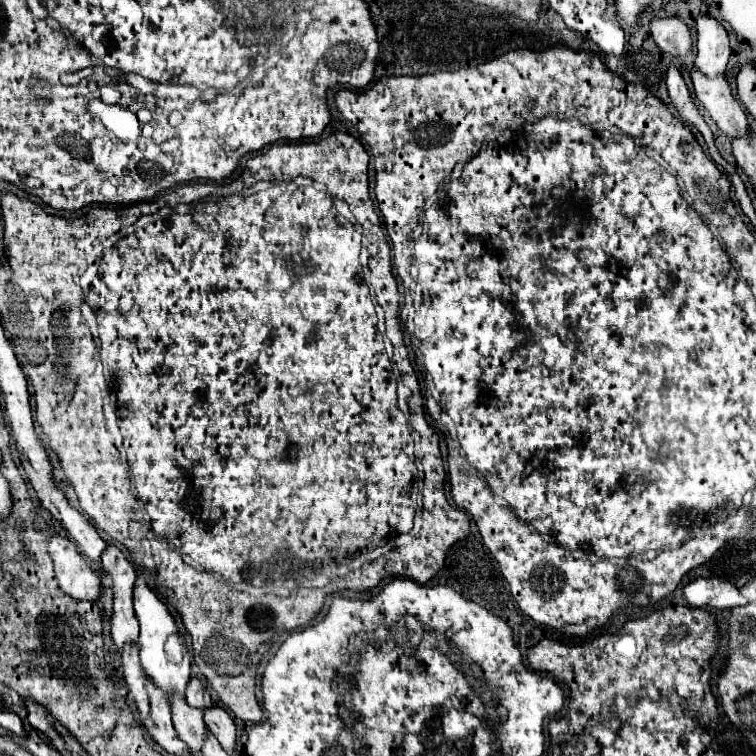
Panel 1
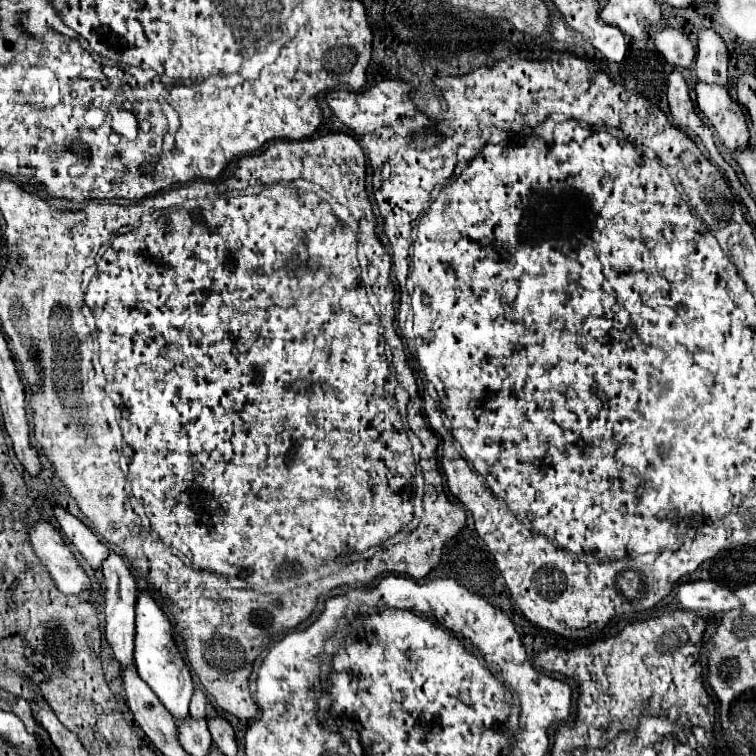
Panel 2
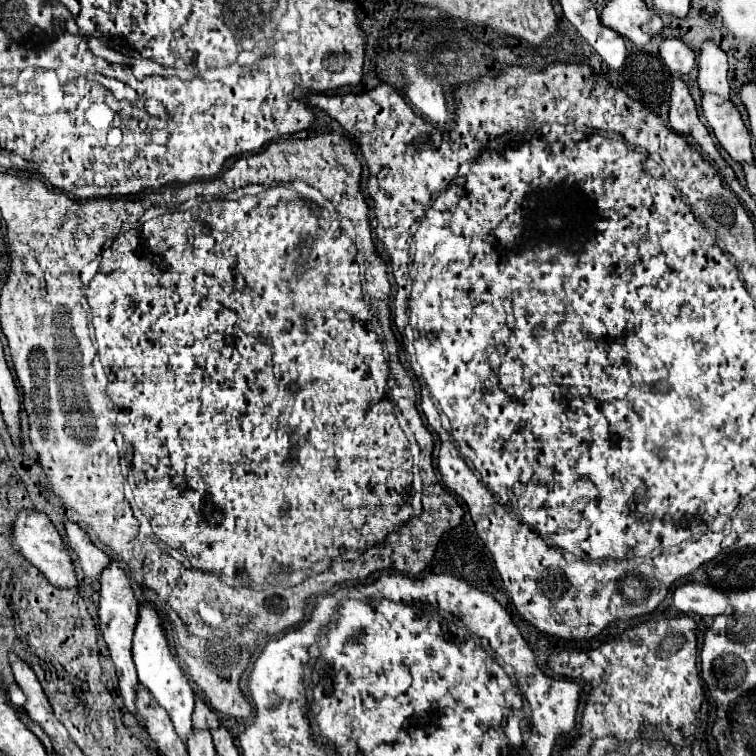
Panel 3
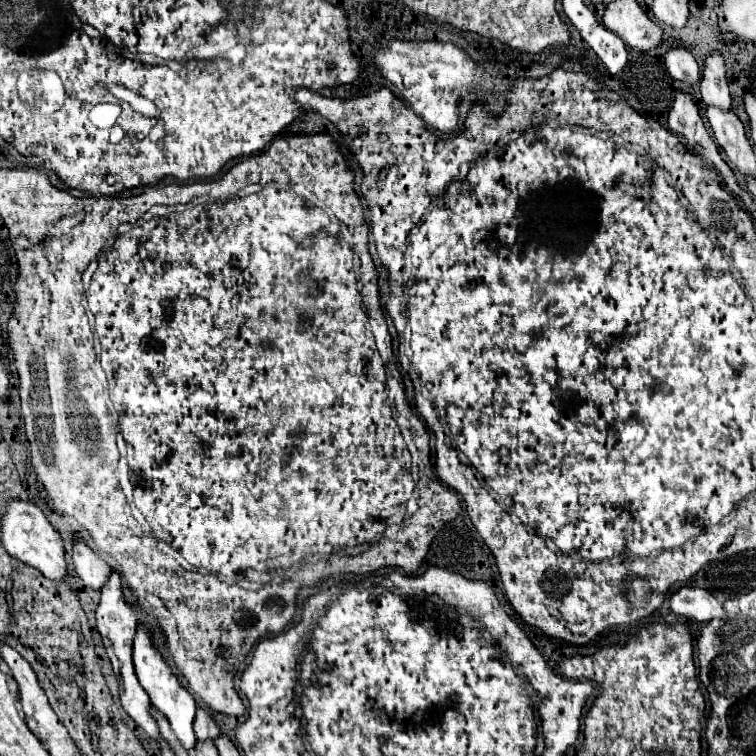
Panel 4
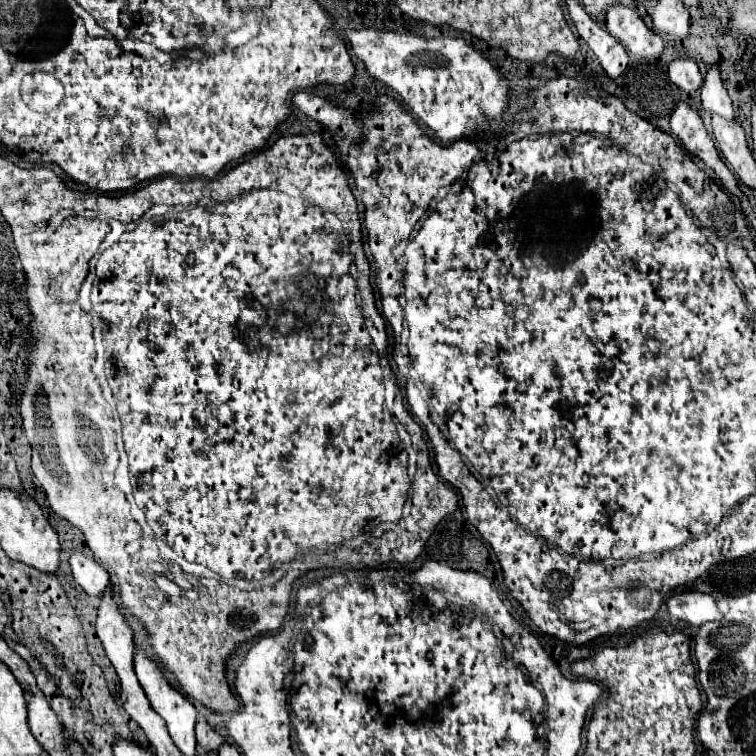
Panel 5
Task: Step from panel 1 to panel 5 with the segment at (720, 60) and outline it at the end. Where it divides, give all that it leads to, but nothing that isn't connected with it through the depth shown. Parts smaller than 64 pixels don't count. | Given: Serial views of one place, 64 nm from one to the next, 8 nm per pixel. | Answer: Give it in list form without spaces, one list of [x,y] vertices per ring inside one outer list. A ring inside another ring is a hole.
[[[712,64],[710,70],[706,72],[702,88],[700,88],[700,96],[702,96],[702,108],[708,114],[720,114],[724,118],[734,118],[732,100],[726,92],[718,64]]]

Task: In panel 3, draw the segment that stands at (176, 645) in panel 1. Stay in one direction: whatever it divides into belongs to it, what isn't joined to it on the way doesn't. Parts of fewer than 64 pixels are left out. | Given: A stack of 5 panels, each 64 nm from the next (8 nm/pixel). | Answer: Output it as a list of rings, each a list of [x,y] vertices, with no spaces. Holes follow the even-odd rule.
[[[142,604],[140,614],[138,614],[138,624],[134,632],[134,662],[138,668],[138,680],[152,692],[152,696],[158,700],[158,704],[168,712],[170,720],[174,722],[176,732],[180,738],[186,738],[192,732],[192,710],[194,710],[194,690],[190,686],[190,680],[186,672],[180,668],[176,656],[170,652],[170,646],[166,642],[164,634],[164,624],[158,612],[154,610],[152,604]]]

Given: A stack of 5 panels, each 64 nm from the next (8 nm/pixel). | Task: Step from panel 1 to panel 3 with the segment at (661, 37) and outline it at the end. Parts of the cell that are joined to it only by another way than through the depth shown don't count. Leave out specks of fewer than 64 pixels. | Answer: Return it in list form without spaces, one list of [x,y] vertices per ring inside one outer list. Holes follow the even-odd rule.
[[[664,38],[660,44],[660,56],[674,76],[688,76],[696,66],[696,56],[692,48],[680,38]]]

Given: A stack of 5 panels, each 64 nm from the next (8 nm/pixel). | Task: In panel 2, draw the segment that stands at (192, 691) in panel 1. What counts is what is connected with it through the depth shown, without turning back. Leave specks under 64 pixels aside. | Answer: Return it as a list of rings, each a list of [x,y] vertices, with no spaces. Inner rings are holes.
[[[194,688],[192,700],[190,700],[190,716],[206,718],[206,716],[214,716],[214,714],[218,714],[218,710],[208,702],[206,694],[200,688]]]

